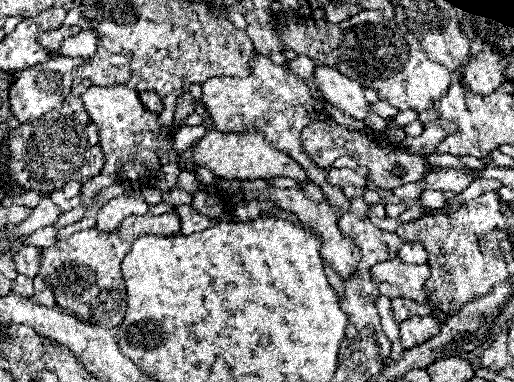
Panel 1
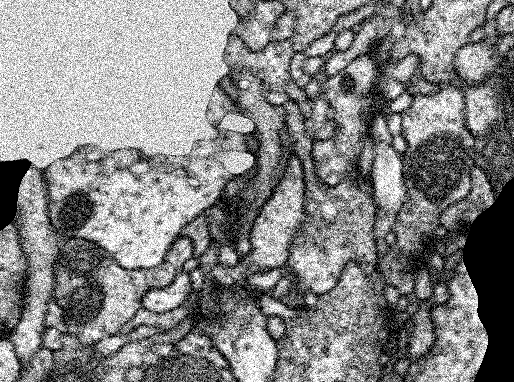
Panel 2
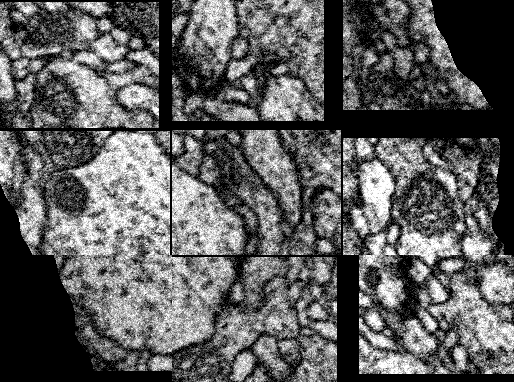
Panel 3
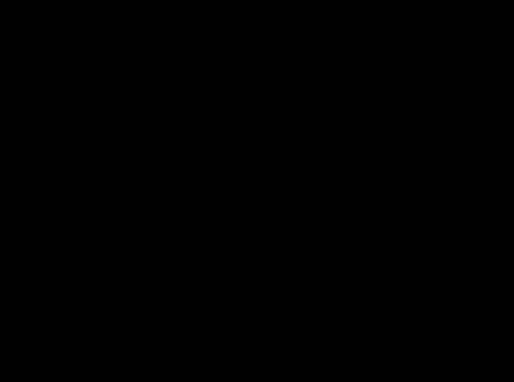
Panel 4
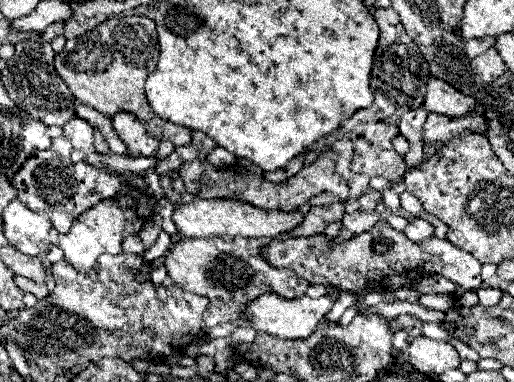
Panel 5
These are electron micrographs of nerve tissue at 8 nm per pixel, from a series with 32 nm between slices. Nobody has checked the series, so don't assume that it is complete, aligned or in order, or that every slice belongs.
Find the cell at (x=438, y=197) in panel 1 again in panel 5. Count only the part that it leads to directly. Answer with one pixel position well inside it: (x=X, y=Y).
(x=419, y=229)

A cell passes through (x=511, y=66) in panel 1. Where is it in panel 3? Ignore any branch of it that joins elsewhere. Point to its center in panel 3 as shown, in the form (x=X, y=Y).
(x=498, y=285)

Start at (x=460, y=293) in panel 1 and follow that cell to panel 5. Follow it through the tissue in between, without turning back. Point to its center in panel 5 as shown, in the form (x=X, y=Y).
(x=488, y=213)

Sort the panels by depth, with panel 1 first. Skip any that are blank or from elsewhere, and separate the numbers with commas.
1, 2, 3, 5

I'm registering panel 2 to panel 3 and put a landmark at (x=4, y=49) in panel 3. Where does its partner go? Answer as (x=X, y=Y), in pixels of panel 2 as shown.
(x=35, y=360)

